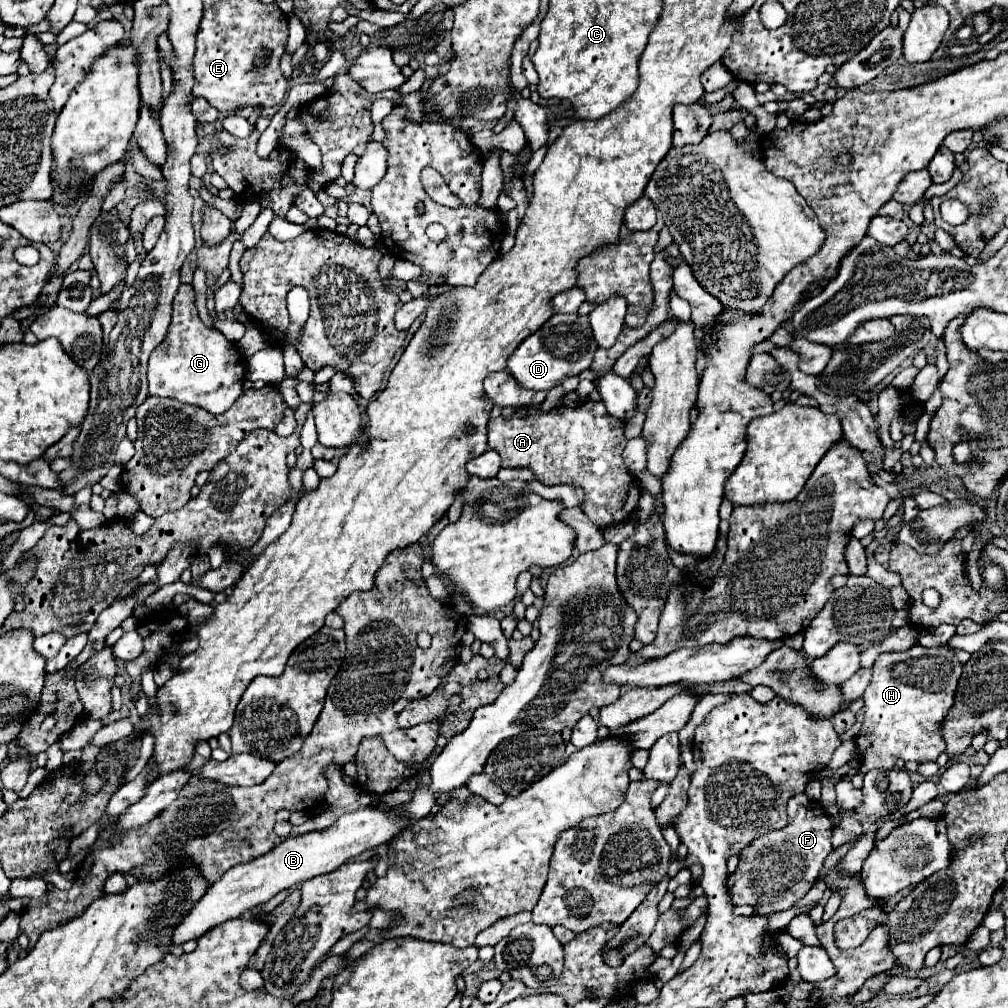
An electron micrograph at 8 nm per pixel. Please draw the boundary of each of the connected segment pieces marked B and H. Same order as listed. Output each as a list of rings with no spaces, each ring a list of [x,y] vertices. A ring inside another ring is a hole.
[[[367,806],[367,808],[359,808],[359,810],[339,816],[339,820],[323,832],[307,832],[297,838],[285,838],[271,852],[267,852],[247,864],[239,864],[239,866],[231,868],[221,880],[211,884],[207,894],[195,904],[191,914],[187,914],[187,918],[179,924],[179,928],[175,928],[173,944],[197,940],[203,932],[211,930],[213,926],[217,926],[225,920],[237,918],[253,906],[265,904],[281,890],[297,888],[305,880],[327,874],[327,872],[339,868],[349,858],[359,856],[361,852],[387,842],[387,838],[395,838],[401,832],[403,832],[403,818],[399,818],[399,822],[395,822],[393,818],[387,818],[387,814],[379,814],[379,810]]]
[[[915,644],[905,652],[885,652],[873,664],[873,678],[863,694],[863,726],[855,736],[859,754],[859,772],[851,778],[855,788],[861,788],[863,774],[873,768],[889,770],[895,760],[935,762],[945,750],[941,722],[953,706],[955,688],[963,666],[947,646],[935,650]]]

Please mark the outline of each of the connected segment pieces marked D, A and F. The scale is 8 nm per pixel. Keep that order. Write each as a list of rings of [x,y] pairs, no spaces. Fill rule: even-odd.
[[[555,314],[537,332],[527,336],[507,360],[507,372],[527,390],[549,392],[559,386],[565,378],[585,374],[591,368],[597,346],[591,338],[587,316],[577,314]]]
[[[583,402],[577,408],[553,408],[549,412],[531,410],[525,416],[493,418],[489,420],[489,448],[501,454],[503,468],[527,468],[541,484],[569,484],[585,492],[581,510],[589,520],[605,530],[629,518],[625,502],[631,496],[637,498],[641,488],[623,462],[623,448],[627,438],[623,434],[625,422],[607,414],[603,402]]]
[[[797,794],[791,798],[787,806],[789,822],[779,832],[769,832],[757,840],[757,844],[749,844],[741,852],[741,862],[735,870],[735,884],[731,886],[733,904],[749,904],[761,916],[769,916],[777,910],[789,910],[795,906],[813,886],[823,860],[833,850],[831,846],[831,820],[823,812],[819,802],[809,800],[805,794]]]

